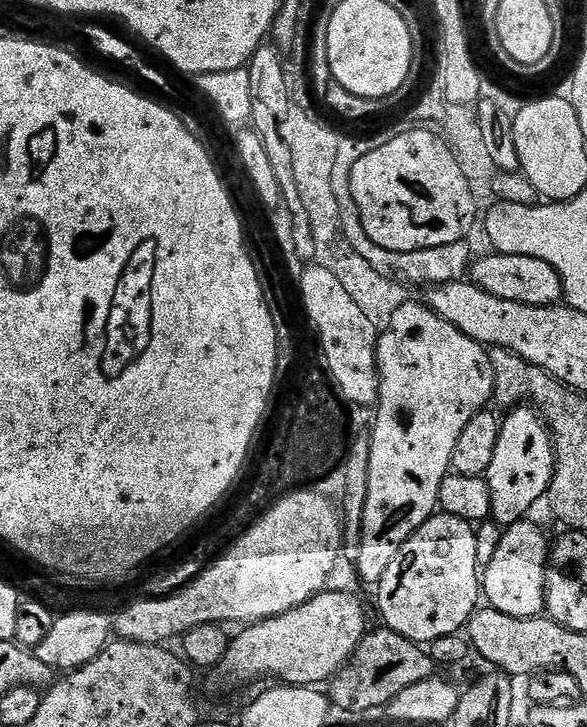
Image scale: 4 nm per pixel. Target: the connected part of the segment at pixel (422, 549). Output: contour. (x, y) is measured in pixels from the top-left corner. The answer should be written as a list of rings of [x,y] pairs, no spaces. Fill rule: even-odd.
[[[432,516],[398,550],[375,592],[383,627],[402,634],[402,638],[427,646],[438,638],[457,635],[482,600],[476,528],[457,516]]]

